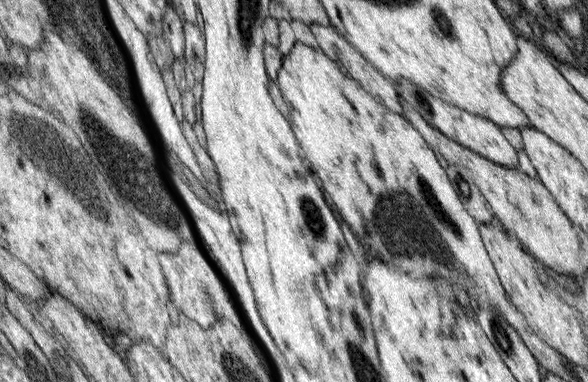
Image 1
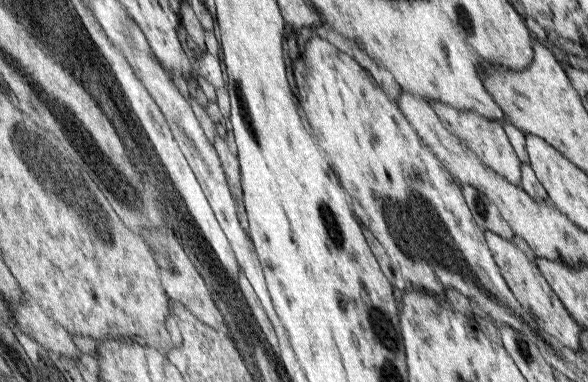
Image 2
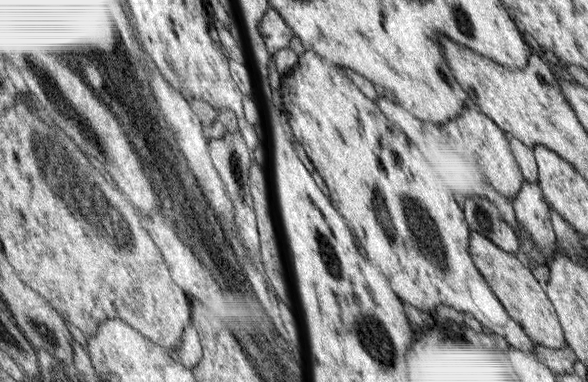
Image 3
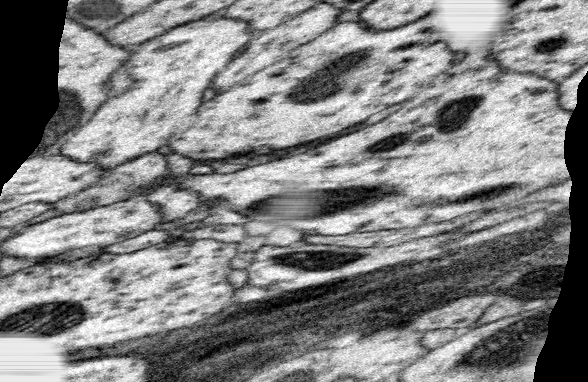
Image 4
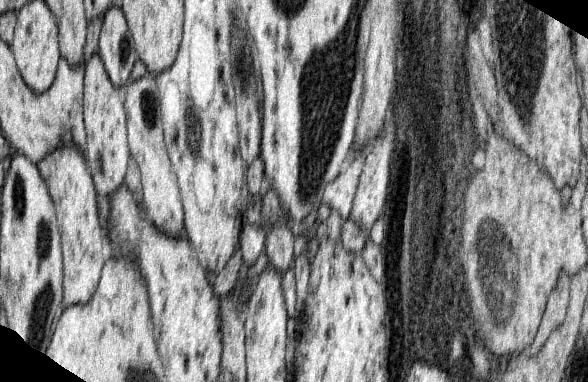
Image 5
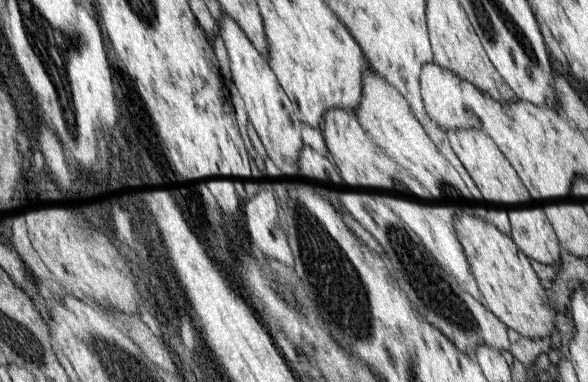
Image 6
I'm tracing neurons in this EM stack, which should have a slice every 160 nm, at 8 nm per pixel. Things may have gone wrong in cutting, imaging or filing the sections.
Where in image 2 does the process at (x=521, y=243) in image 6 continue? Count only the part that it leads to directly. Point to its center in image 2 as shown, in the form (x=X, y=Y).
(x=485, y=215)

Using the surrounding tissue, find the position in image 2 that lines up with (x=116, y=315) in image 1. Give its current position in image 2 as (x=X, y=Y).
(x=108, y=321)

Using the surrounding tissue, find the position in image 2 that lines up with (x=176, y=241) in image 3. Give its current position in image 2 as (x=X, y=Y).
(x=162, y=245)

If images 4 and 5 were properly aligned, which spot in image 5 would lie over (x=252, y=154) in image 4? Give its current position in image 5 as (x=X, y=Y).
(x=248, y=215)

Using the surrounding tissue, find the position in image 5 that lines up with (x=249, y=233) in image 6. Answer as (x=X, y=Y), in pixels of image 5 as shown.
(x=365, y=171)

